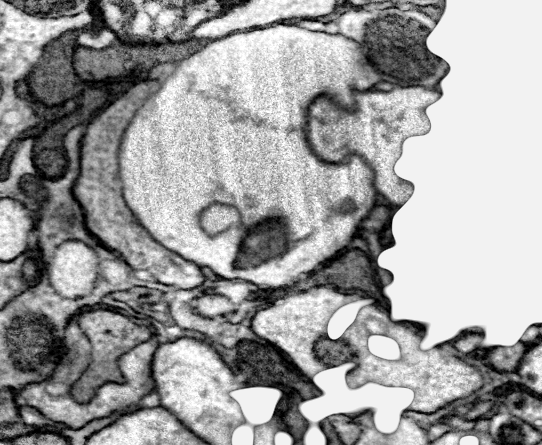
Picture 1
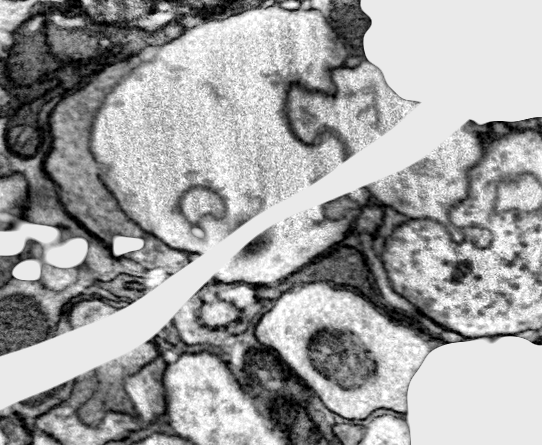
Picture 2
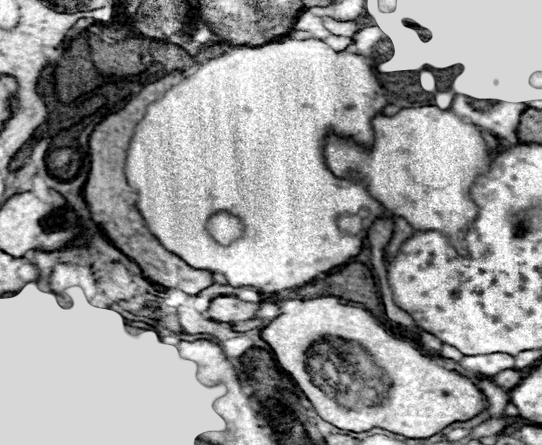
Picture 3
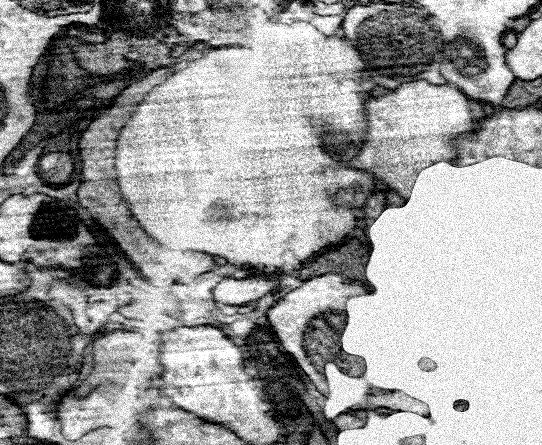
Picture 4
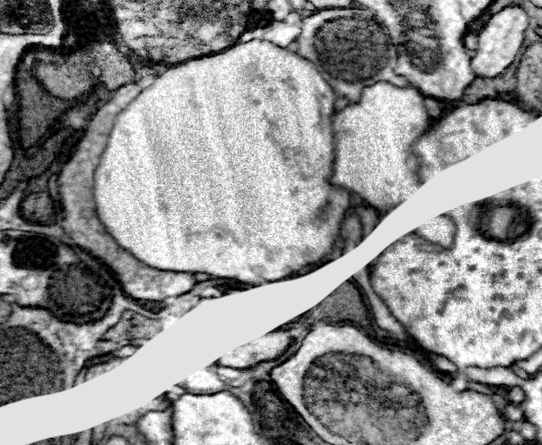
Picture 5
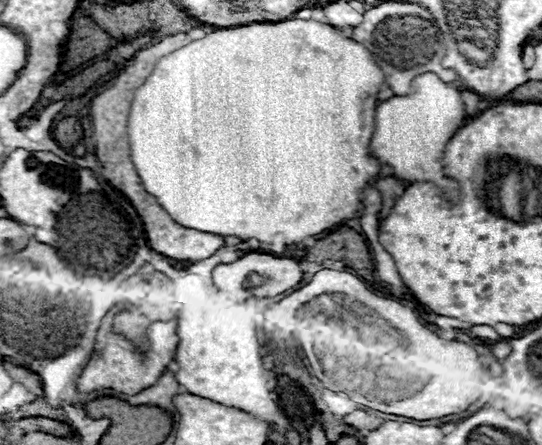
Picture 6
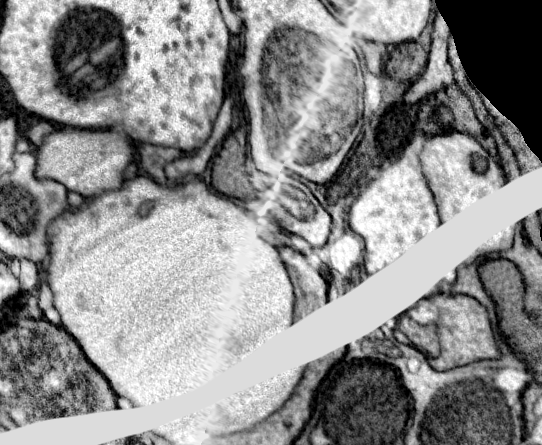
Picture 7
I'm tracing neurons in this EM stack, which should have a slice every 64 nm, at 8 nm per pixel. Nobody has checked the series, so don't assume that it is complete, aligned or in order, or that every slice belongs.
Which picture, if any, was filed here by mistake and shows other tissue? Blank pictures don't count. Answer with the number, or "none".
none

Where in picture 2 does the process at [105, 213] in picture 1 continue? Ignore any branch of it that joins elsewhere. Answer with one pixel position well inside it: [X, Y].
[70, 166]

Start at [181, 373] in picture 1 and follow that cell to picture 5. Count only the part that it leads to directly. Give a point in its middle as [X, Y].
[214, 437]

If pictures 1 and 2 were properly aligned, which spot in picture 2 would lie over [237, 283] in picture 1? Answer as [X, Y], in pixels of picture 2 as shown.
[233, 288]

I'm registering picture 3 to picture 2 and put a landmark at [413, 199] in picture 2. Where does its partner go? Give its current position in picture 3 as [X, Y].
[424, 214]

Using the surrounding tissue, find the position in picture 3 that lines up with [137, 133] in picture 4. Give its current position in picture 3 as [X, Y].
[150, 132]

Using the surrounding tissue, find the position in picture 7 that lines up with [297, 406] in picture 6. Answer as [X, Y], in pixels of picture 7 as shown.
[397, 127]

